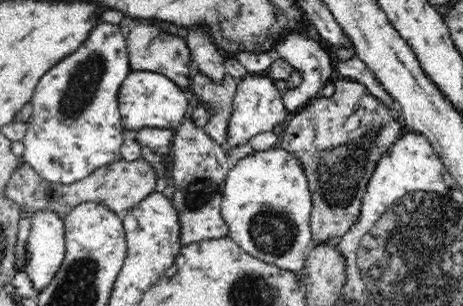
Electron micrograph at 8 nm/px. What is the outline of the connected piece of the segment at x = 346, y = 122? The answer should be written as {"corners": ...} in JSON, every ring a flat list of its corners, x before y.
{"corners":[[341,78,334,82,333,96,327,98,320,95,300,112,290,116,285,124,285,132,278,136,277,142,277,147,286,148,290,154,298,156,306,168,313,201,310,217,313,227,312,245,318,245,320,241,344,238,356,226,362,216,362,197,376,162,404,131,388,112,390,107,379,97,372,95,364,84]]}

